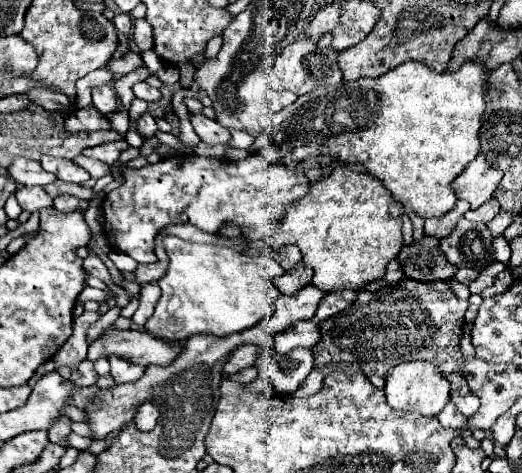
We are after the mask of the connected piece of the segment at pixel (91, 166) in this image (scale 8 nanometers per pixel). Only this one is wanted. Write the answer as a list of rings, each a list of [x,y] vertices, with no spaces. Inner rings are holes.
[[[79,154],[73,162],[79,164],[79,166],[85,166],[85,168],[87,168],[87,172],[91,174],[91,182],[89,182],[89,184],[93,184],[97,178],[105,176],[105,174],[111,170],[109,164],[103,164],[101,160],[95,160],[95,158],[87,158],[87,156],[83,156],[83,154]]]

